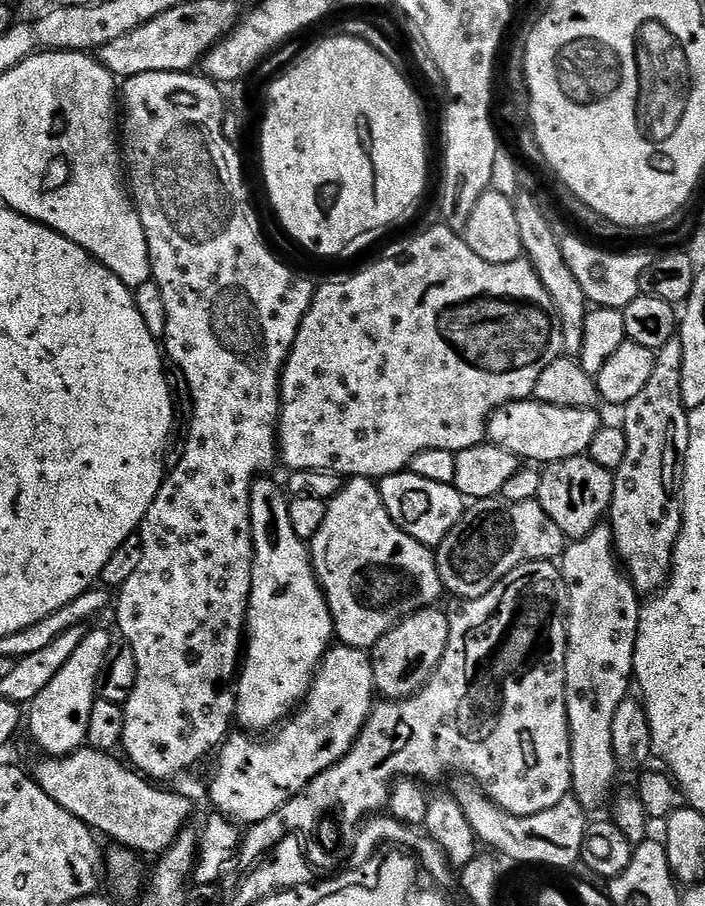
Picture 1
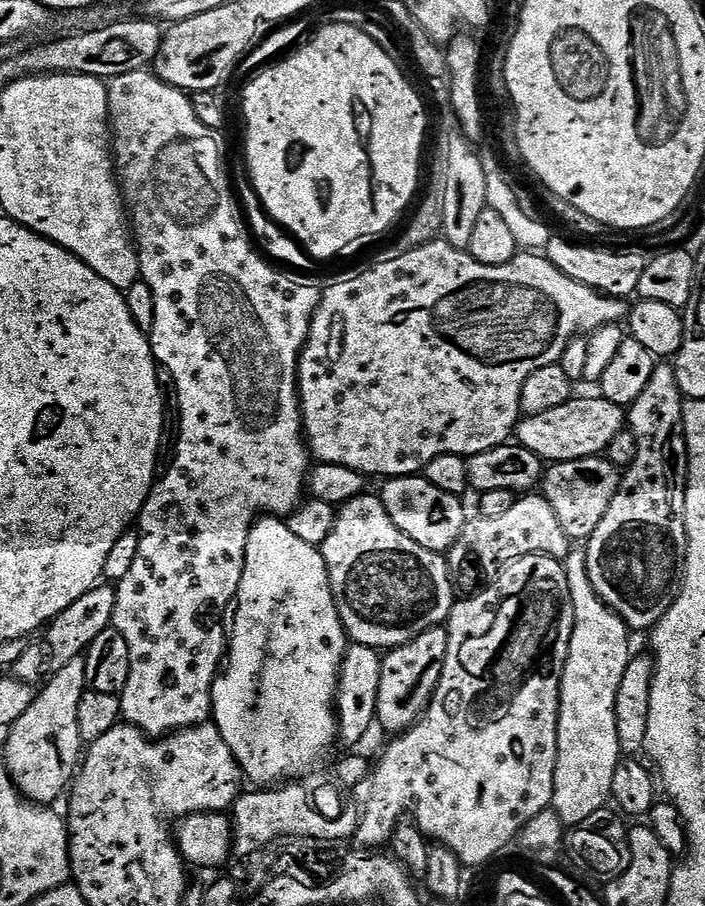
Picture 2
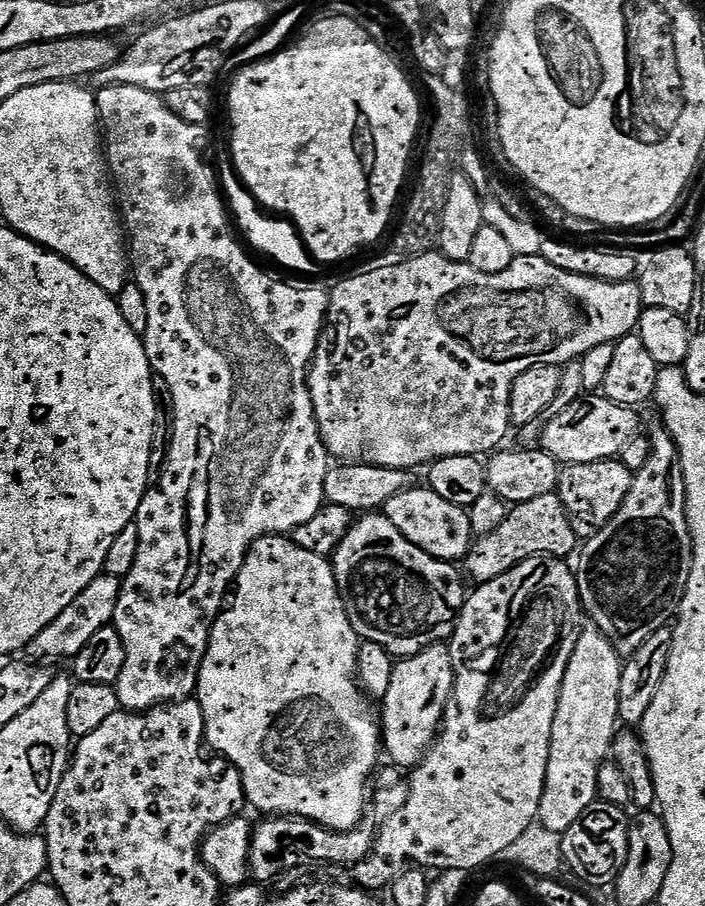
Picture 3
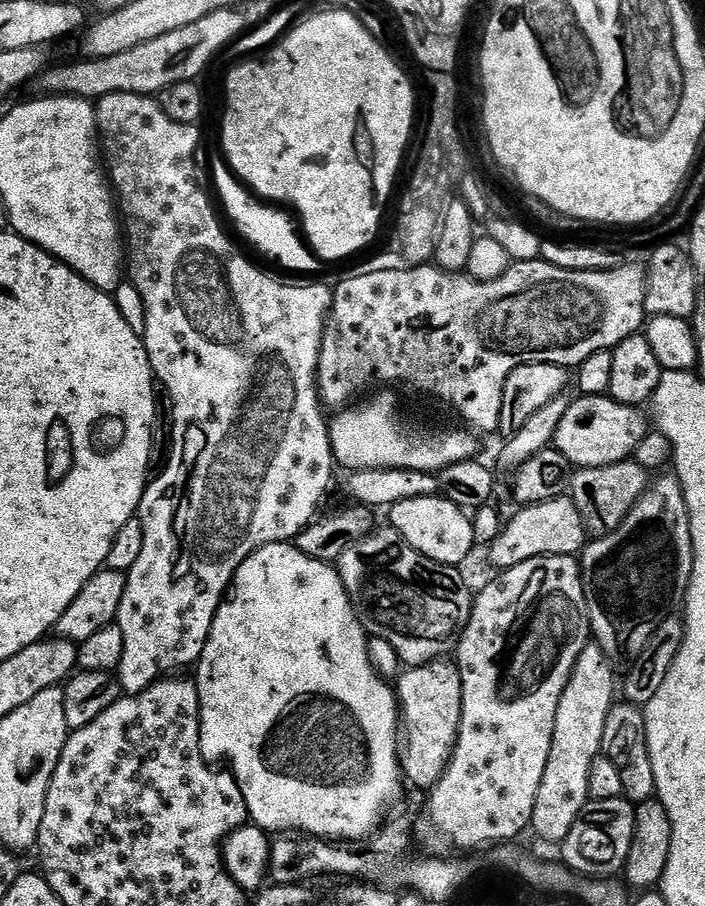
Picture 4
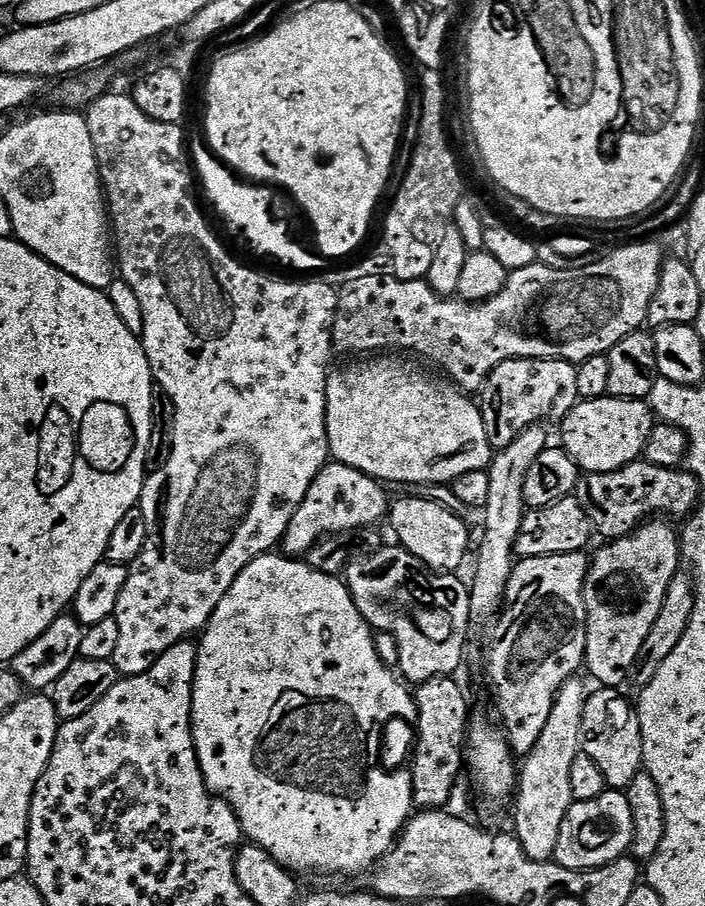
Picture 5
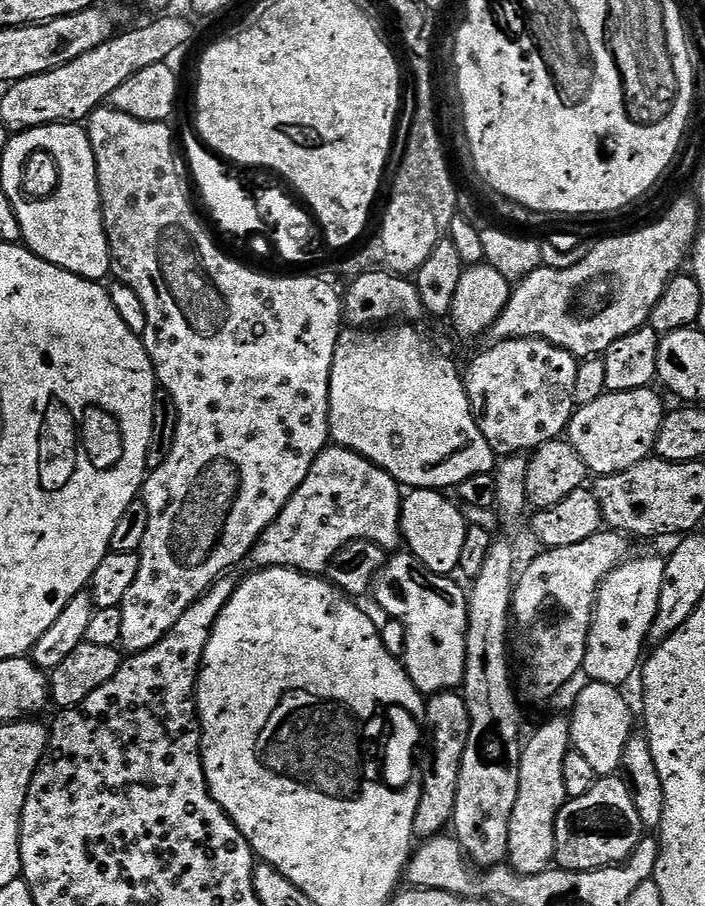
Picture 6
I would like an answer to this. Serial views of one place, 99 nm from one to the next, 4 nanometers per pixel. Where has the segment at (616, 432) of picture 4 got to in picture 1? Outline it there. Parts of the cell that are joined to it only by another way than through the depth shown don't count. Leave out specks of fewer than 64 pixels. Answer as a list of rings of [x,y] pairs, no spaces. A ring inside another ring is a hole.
[[[535,398],[515,400],[492,413],[487,439],[520,457],[521,461],[533,460],[531,463],[536,466],[557,464],[559,460],[587,453],[590,442],[594,442],[594,434],[598,434],[602,426],[598,413],[596,408],[559,408]]]

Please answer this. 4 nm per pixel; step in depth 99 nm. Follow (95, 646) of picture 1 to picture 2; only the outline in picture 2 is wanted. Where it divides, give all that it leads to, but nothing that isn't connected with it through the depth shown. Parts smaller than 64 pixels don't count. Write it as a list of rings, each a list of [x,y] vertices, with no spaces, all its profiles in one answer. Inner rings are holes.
[[[83,659],[69,662],[50,683],[43,685],[33,695],[30,710],[26,710],[12,727],[8,744],[2,749],[2,762],[7,766],[17,792],[33,804],[55,805],[55,800],[69,791],[82,763],[78,706],[88,688],[87,669]]]

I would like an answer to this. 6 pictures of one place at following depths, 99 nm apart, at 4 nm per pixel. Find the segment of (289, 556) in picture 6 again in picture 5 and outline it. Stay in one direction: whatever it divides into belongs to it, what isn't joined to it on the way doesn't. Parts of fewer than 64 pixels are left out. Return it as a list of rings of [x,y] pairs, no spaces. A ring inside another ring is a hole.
[[[329,462],[314,478],[306,498],[294,510],[294,518],[290,518],[290,526],[286,526],[286,534],[282,541],[282,552],[285,556],[293,558],[307,557],[308,551],[330,536],[336,536],[339,532],[349,532],[355,528],[372,528],[380,519],[387,517],[390,512],[390,499],[386,493],[385,485],[381,481],[375,480],[372,476],[367,476],[362,470],[354,470],[345,464]]]

